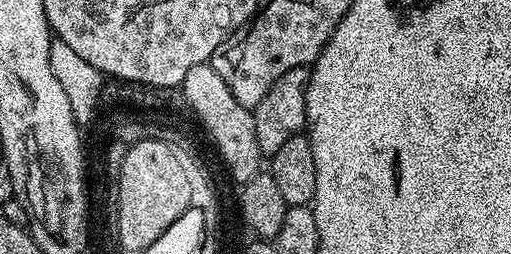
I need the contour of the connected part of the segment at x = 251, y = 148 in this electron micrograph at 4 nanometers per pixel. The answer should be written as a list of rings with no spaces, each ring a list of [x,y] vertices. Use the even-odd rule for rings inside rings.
[[[211,63],[201,68],[194,68],[188,71],[188,100],[193,100],[196,110],[203,115],[204,120],[212,128],[212,134],[217,143],[220,143],[222,154],[228,158],[224,166],[227,174],[237,180],[237,185],[243,186],[250,182],[261,171],[260,147],[258,146],[258,133],[254,130],[254,118],[252,109],[242,106],[238,98],[230,92],[230,86],[222,82],[218,70],[212,68]]]

